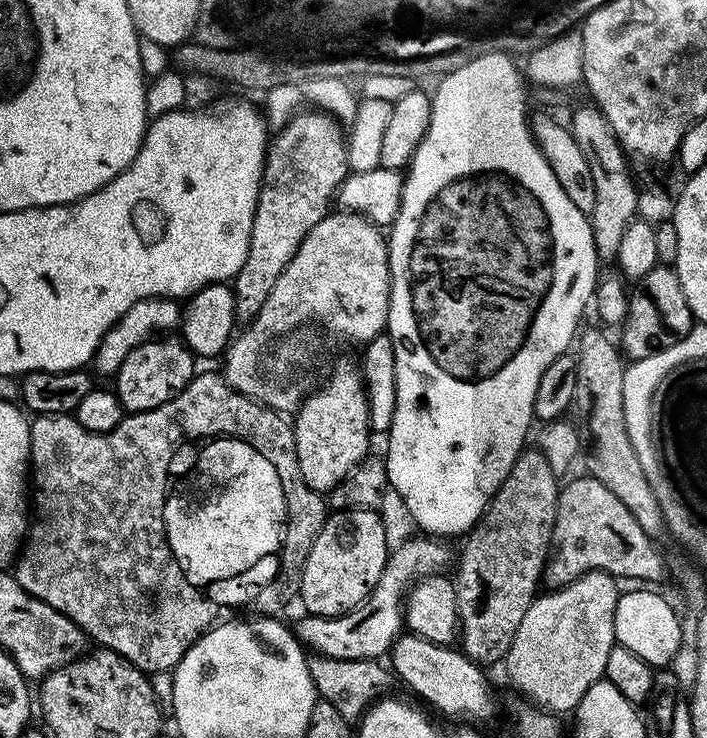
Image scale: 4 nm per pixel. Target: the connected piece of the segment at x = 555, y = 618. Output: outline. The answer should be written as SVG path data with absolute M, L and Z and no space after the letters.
M596 569L562 589L541 593L533 600L504 659L504 667L506 666L511 682L531 699L529 701L533 705L553 714L575 711L586 690L603 679L607 655L616 643L614 614L621 595L618 584L619 581L608 572Z

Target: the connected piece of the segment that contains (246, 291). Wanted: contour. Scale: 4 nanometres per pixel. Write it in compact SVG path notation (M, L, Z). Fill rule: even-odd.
M301 110L293 116L288 125L275 133L271 137L268 151L264 157L264 180L266 183L260 189L260 197L256 203L256 213L254 214L254 226L250 230L250 250L246 250L246 262L242 262L242 270L238 270L238 274L234 278L234 291L236 293L236 319L240 322L250 322L258 314L258 310L262 310L262 306L266 306L266 298L270 298L270 290L274 290L274 282L278 282L278 278L282 274L282 270L286 270L286 266L290 262L290 258L294 258L294 254L298 250L298 246L302 246L302 242L306 238L306 234L310 234L310 230L314 230L314 226L318 226L318 222L322 222L322 218L328 215L330 205L340 185L349 176L350 169L348 166L348 145L346 143L346 132L342 124L332 115L319 110Z

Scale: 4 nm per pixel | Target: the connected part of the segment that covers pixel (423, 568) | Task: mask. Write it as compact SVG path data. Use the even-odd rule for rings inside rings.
M416 534L413 540L404 540L400 545L393 547L388 553L388 561L374 586L368 592L368 597L358 607L341 616L313 616L301 615L301 620L294 624L297 640L305 649L311 650L317 656L328 658L342 658L343 660L380 660L387 657L392 650L392 644L402 635L404 623L404 598L409 588L424 576L435 576L445 571L448 563L453 563L454 552L447 548L445 541L440 538L429 538L424 534Z

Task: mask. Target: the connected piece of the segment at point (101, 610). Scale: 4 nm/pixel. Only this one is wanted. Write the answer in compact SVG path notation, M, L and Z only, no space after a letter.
M202 372L193 375L187 388L171 396L162 406L125 415L120 425L109 432L88 432L72 414L36 416L30 424L30 504L36 507L36 513L33 516L31 513L22 551L14 560L16 581L34 598L69 616L89 641L116 652L149 674L175 669L190 646L200 639L201 630L213 623L211 607L196 608L195 602L188 600L189 582L171 552L164 531L166 492L160 489L160 476L167 474L172 464L172 451L183 440L245 440L274 465L274 470L278 470L288 518L283 545L278 552L280 572L266 586L262 597L269 617L279 617L279 612L299 597L302 570L306 558L310 558L310 546L314 546L314 538L318 538L330 515L325 497L306 486L306 478L302 478L293 425L289 421L287 424L284 421L287 419L273 408L236 392L223 375Z

